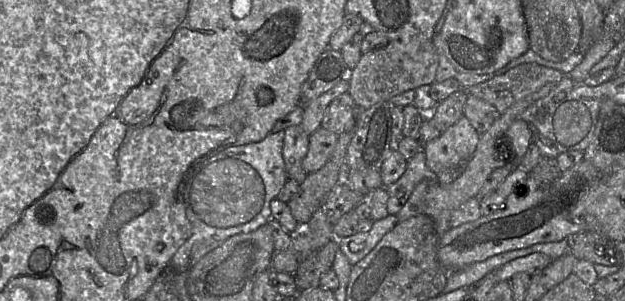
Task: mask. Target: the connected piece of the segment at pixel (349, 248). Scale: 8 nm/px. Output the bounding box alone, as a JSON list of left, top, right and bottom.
[334,215,398,266]

